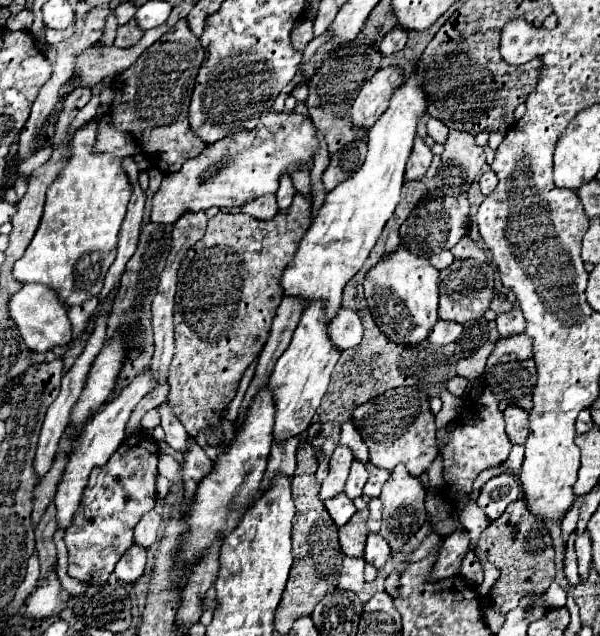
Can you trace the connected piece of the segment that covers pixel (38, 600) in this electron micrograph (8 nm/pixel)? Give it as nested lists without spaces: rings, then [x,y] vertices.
[[[50,570],[46,578],[38,580],[36,590],[24,600],[24,618],[42,620],[58,616],[72,596],[58,582],[56,570]]]

